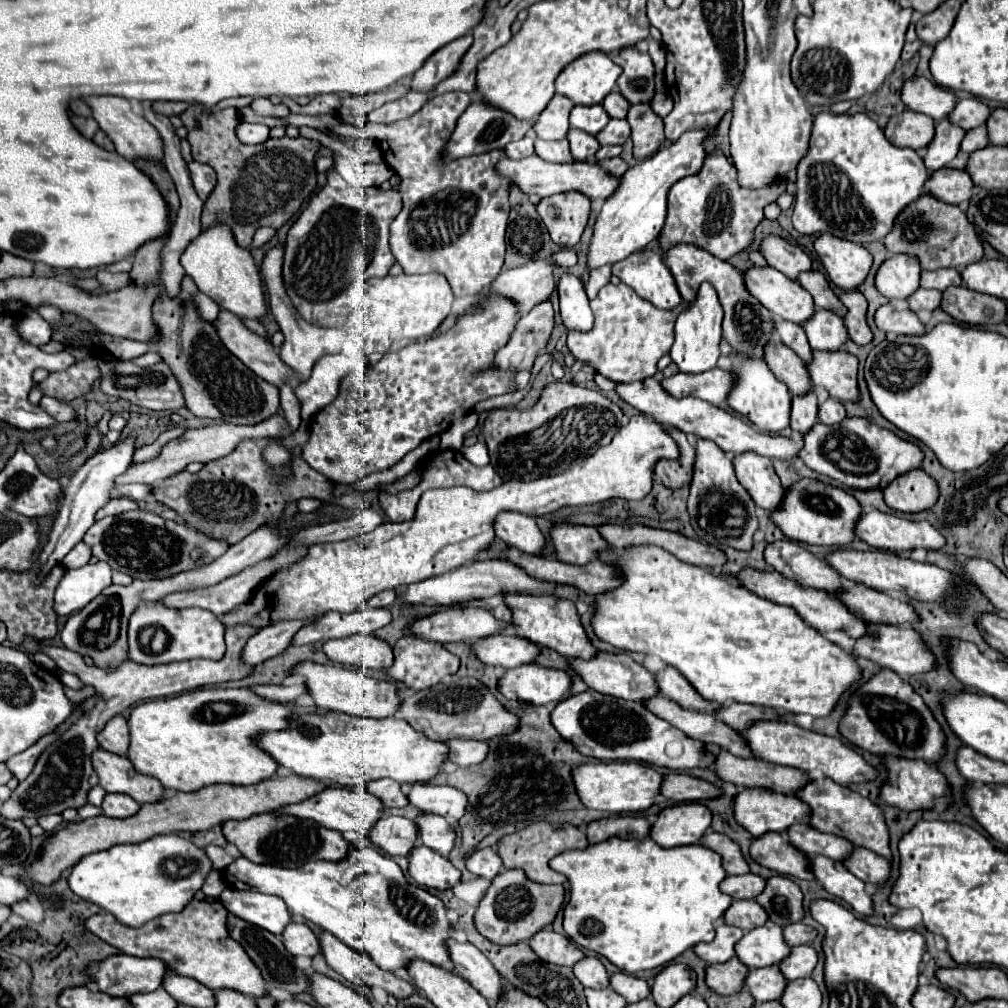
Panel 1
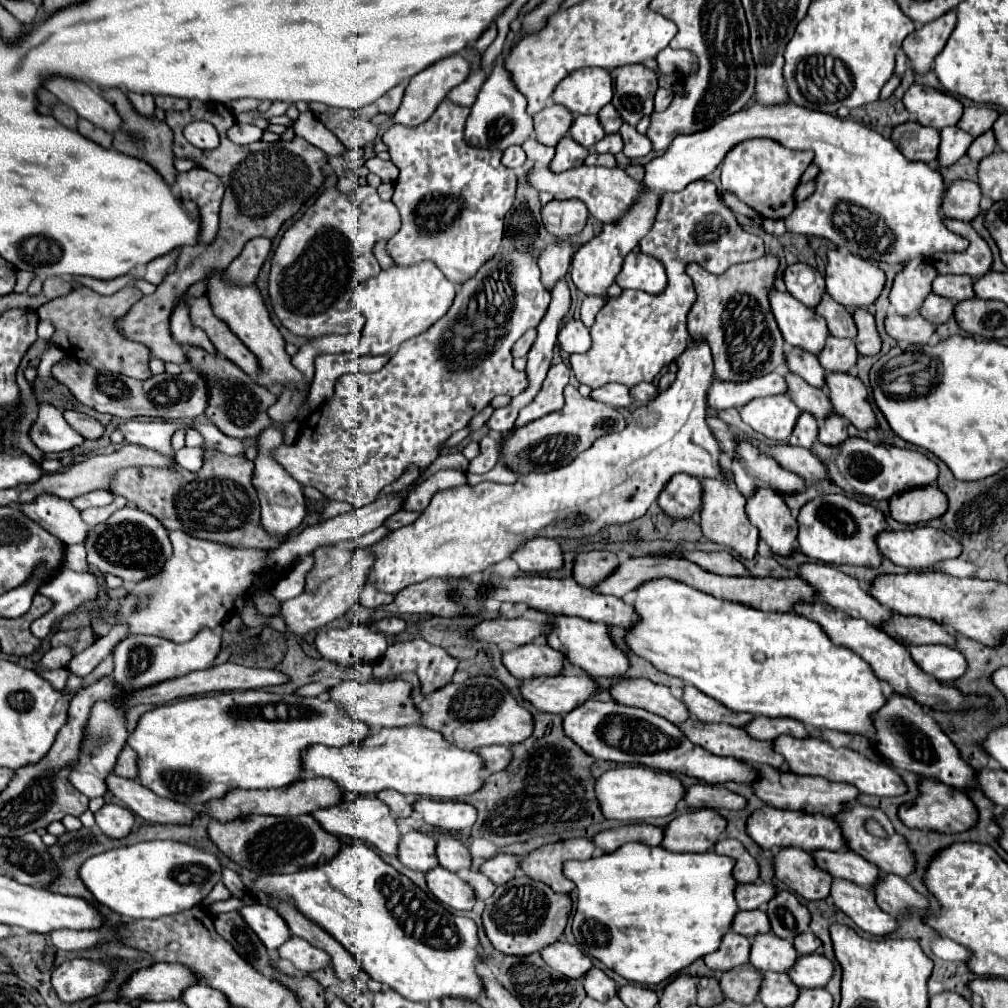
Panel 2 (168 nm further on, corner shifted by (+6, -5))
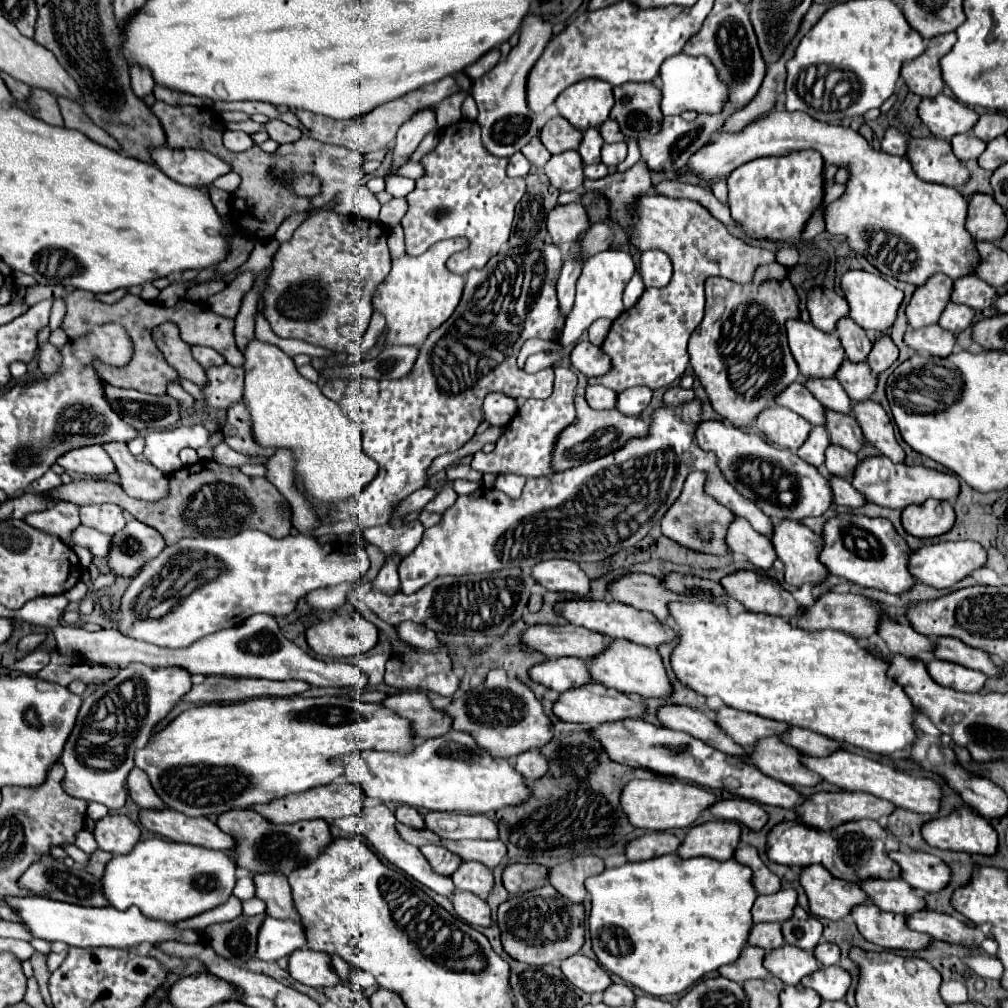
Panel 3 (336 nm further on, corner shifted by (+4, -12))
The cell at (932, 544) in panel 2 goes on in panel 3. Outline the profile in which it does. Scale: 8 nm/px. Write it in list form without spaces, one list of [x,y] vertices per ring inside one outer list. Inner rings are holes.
[[[939,542],[923,546],[915,554],[911,554],[909,570],[923,584],[929,584],[933,588],[951,588],[959,580],[971,576],[975,570],[983,568],[985,562],[987,562],[987,552],[977,542]]]

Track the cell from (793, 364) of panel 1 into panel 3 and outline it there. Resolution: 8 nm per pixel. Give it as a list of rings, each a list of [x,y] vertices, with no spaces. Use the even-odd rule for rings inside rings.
[[[827,410],[827,424],[825,424],[829,438],[833,444],[843,446],[845,450],[859,452],[865,446],[865,438],[861,432],[859,422],[851,414],[837,414]]]

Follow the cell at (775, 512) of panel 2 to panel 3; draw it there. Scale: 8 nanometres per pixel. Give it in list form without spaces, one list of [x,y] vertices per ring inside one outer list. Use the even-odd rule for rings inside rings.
[[[779,522],[771,536],[779,560],[785,564],[785,582],[791,586],[819,584],[829,570],[819,560],[823,538],[801,522]]]

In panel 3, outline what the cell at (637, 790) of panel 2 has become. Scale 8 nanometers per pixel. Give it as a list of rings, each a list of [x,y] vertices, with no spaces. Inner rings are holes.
[[[631,780],[621,794],[621,806],[635,828],[643,830],[671,830],[689,828],[703,810],[713,806],[717,796],[689,782],[665,782],[665,780]]]

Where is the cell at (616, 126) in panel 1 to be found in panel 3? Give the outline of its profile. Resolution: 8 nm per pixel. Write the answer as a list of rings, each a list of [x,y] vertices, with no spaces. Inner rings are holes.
[[[617,142],[617,144],[605,144],[601,150],[601,162],[605,166],[617,166],[625,160],[627,156],[627,144],[625,142]]]

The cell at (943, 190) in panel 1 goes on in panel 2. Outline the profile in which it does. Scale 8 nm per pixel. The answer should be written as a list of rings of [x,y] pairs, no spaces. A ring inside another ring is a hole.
[[[955,179],[955,181],[947,183],[947,187],[945,187],[941,213],[951,219],[971,221],[973,217],[977,217],[981,213],[979,201],[981,201],[981,191],[979,191],[977,183],[965,181],[965,179]]]

